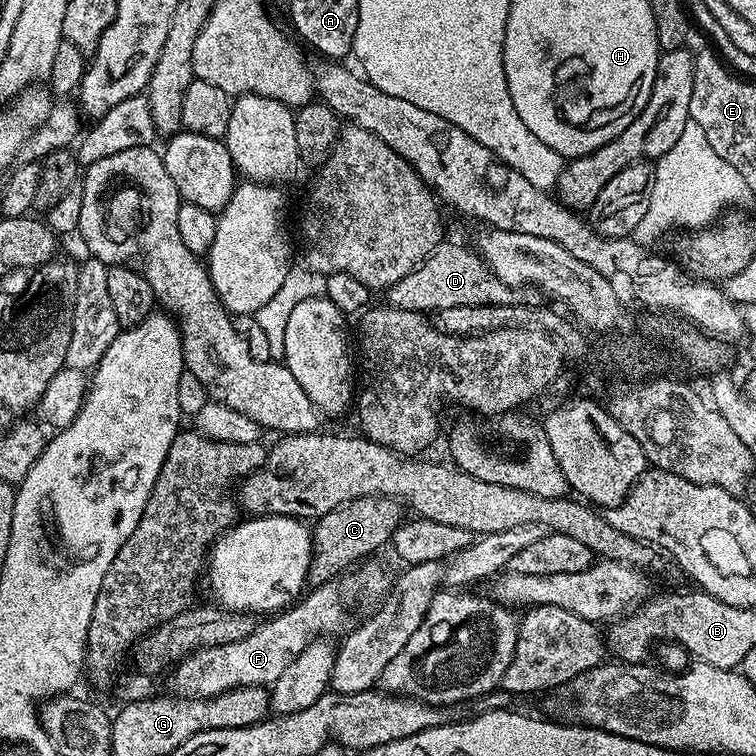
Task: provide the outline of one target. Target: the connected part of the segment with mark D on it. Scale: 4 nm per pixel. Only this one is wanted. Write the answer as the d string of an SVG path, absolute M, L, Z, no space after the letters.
M442 242L416 268L387 288L387 303L394 308L425 314L439 314L450 306L532 306L537 303L537 289L531 286L511 288L486 266L479 252L469 245L468 248L464 244Z

